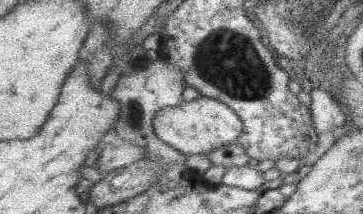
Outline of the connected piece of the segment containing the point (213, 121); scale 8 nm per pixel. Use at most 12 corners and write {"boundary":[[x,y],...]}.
{"boundary":[[200,96],[154,114],[159,141],[187,157],[242,132],[227,105]]}

